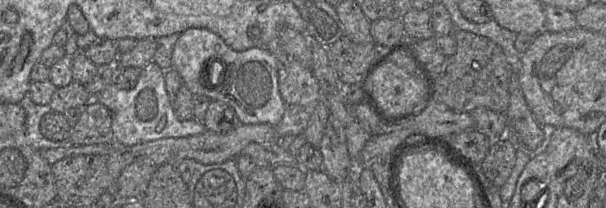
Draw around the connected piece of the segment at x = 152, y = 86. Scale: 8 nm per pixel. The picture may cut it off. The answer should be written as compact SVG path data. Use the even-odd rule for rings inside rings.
M150 61L141 68L139 79L134 88L125 90L116 84L109 85L94 100L102 103L111 113L111 128L115 145L133 146L163 138L181 138L203 133L206 128L196 119L179 120L172 108L171 99L166 91L165 70Z

